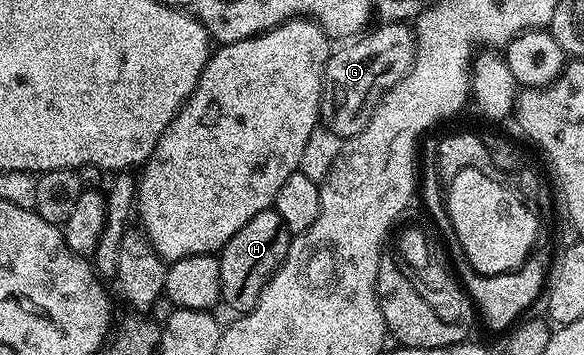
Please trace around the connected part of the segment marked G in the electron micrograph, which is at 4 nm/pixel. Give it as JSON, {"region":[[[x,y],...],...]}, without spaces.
{"region":[[[388,21],[376,26],[340,44],[343,46],[332,52],[323,72],[319,115],[322,124],[342,139],[356,137],[366,129],[383,94],[411,70],[415,58],[415,35],[410,24]]]}

